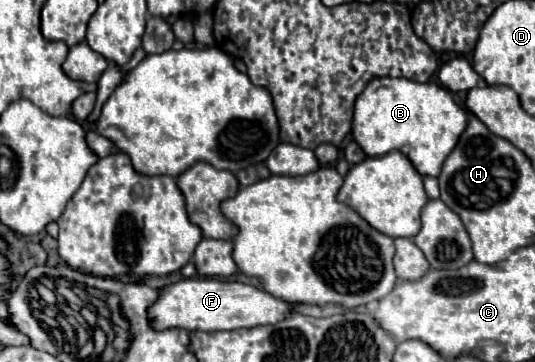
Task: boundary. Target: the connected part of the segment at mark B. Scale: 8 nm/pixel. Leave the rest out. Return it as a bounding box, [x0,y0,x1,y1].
[352,78,466,176]

